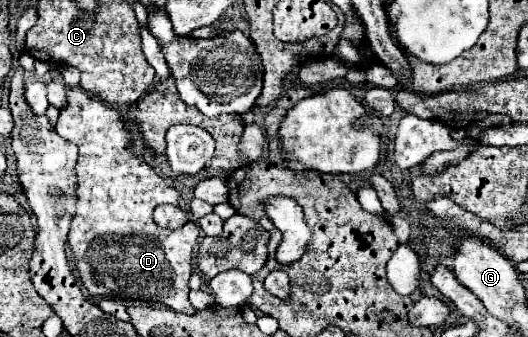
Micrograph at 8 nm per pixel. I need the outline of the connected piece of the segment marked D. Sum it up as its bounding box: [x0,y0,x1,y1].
[56,86,198,316]

